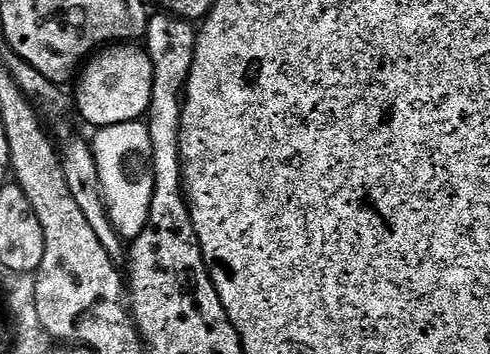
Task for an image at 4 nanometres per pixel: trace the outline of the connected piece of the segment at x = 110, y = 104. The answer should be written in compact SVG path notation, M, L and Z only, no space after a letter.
M111 44L87 59L78 71L73 106L91 128L140 121L153 92L153 64L139 44Z

